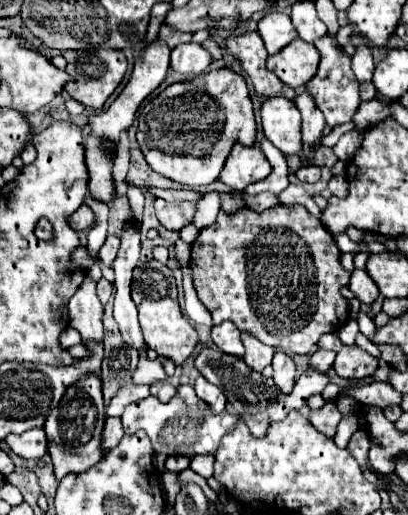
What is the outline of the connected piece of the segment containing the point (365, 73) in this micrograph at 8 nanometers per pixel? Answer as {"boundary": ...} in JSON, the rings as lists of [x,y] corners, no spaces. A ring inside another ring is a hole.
{"boundary":[[[365,45],[355,47],[355,55],[353,55],[353,73],[355,77],[363,83],[363,81],[371,81],[371,75],[375,71],[375,63],[371,57],[371,49]]]}

